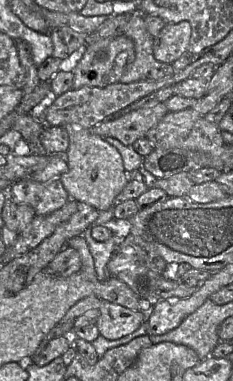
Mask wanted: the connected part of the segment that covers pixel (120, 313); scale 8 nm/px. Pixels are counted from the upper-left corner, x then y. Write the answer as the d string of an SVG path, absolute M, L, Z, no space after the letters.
M104 300L98 311L99 317L95 325L99 334L109 340L134 332L143 322L143 314L139 310L131 310Z

